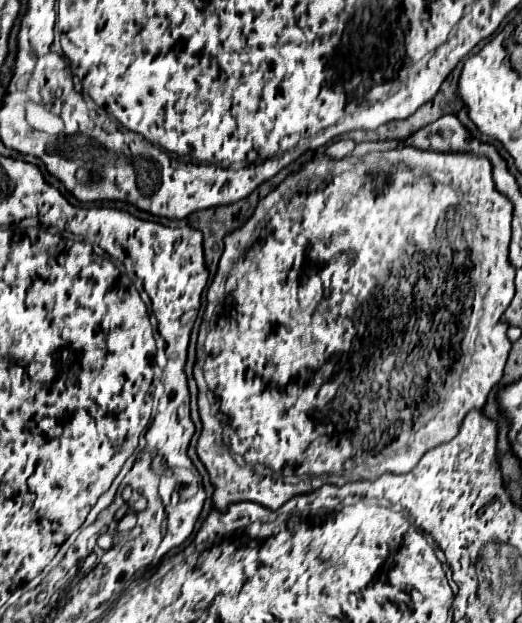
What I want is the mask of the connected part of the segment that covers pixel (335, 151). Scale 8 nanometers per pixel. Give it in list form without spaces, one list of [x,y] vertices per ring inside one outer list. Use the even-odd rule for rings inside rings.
[[[337,140],[337,142],[333,142],[333,144],[327,148],[325,154],[327,154],[331,160],[341,160],[343,156],[351,154],[353,148],[355,148],[355,142],[353,142],[353,140]]]

